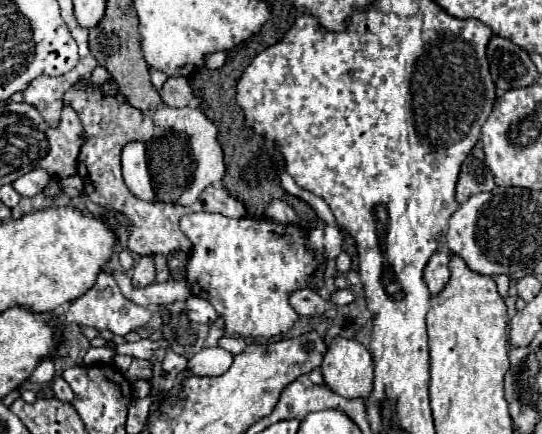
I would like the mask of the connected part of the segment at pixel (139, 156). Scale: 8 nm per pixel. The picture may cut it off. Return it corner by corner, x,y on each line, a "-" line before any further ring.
139,141
129,143
123,149
121,165
123,165
123,179
125,179
125,185
129,187
129,191
143,201
155,201
155,191
153,191
149,171
147,171
145,145

